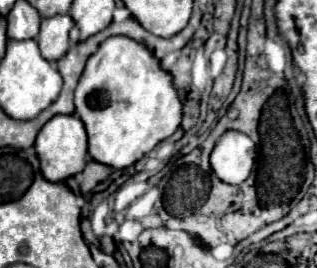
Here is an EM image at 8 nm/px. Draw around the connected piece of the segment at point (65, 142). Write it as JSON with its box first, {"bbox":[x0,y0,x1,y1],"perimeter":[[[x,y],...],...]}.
{"bbox":[35,114,87,182],"perimeter":[[[77,114],[69,116],[53,116],[39,132],[35,140],[35,150],[41,160],[41,172],[51,182],[63,182],[75,174],[79,174],[85,168],[85,156],[87,156],[87,134],[83,128],[83,122]]]}

